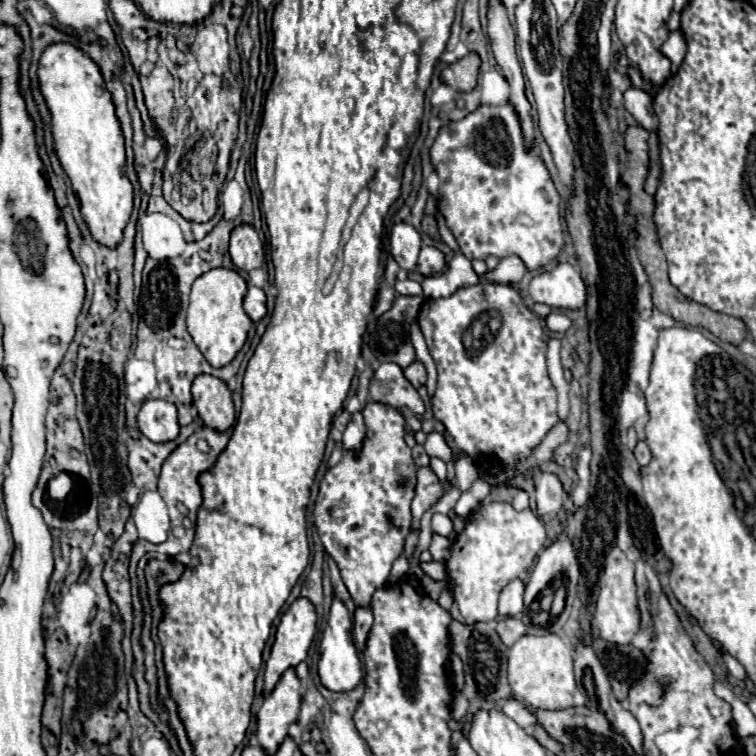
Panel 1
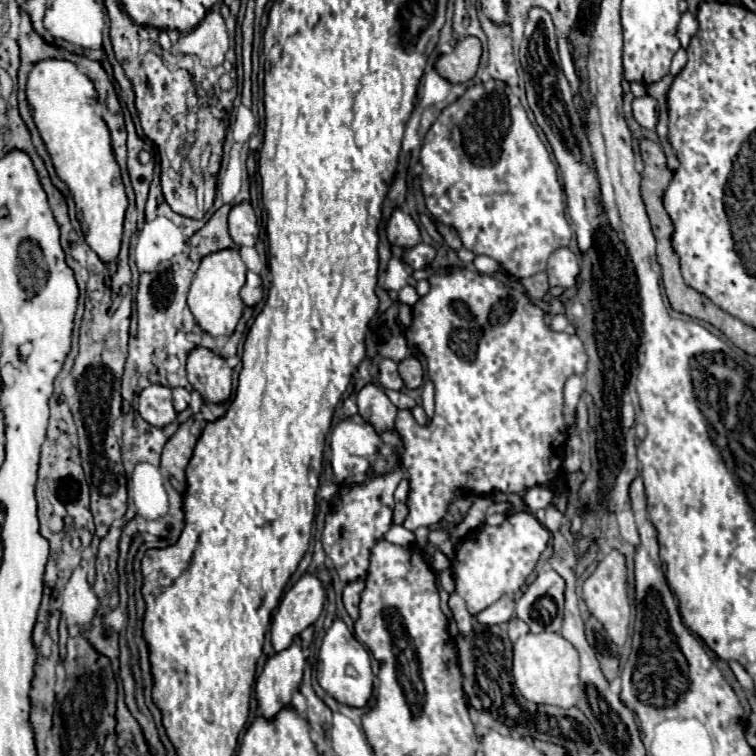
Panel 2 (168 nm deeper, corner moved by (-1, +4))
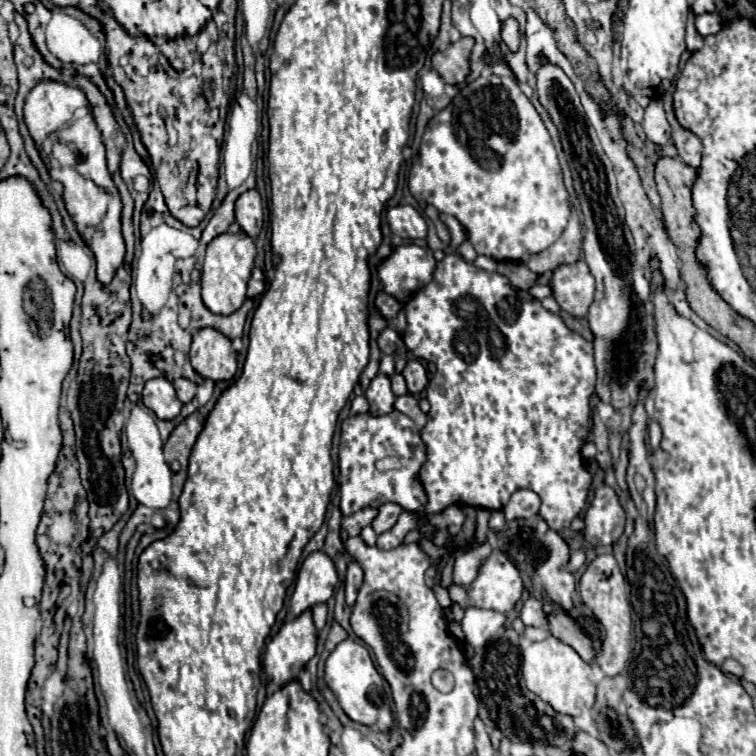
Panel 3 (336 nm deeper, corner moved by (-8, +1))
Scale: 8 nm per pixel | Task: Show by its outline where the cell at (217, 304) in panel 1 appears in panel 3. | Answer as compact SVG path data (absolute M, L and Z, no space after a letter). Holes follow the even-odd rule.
M244 232L218 234L206 248L202 268L202 300L214 314L232 314L246 300L246 282L256 258L256 244Z

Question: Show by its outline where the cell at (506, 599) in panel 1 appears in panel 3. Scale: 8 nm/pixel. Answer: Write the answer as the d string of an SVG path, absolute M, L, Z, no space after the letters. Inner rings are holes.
M466 608L462 618L462 630L466 636L466 642L472 648L484 646L498 630L502 630L506 616L494 610L482 610L482 608Z

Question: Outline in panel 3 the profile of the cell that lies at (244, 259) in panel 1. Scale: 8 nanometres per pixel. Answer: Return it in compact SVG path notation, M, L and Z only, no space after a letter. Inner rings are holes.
M248 190L240 194L236 200L236 222L240 224L240 228L252 238L256 238L262 228L262 220L264 220L264 212L262 212L262 200L258 190Z

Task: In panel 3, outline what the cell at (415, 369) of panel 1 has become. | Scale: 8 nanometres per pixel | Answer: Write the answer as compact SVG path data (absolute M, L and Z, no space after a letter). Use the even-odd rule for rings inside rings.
M410 360L406 364L406 368L402 370L402 376L406 378L410 394L420 394L428 384L428 372L424 370L424 366L418 360Z

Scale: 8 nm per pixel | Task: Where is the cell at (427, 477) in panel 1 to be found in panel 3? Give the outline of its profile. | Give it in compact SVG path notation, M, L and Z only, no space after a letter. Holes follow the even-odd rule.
M384 504L384 506L380 506L376 518L372 520L374 532L376 532L376 534L382 534L382 532L390 530L390 528L396 524L400 512L402 512L402 508L396 506L396 504Z

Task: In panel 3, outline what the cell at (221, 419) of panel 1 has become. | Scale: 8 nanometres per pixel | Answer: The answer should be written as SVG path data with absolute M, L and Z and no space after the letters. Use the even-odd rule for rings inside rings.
M202 328L194 334L190 362L200 376L214 382L232 380L238 366L230 338L216 328Z

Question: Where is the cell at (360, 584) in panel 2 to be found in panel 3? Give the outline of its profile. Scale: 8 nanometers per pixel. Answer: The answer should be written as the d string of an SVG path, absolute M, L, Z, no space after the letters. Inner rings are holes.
M350 562L348 564L348 572L346 572L346 602L348 606L354 606L356 602L356 594L358 594L358 588L362 584L362 568L356 564L356 562Z

